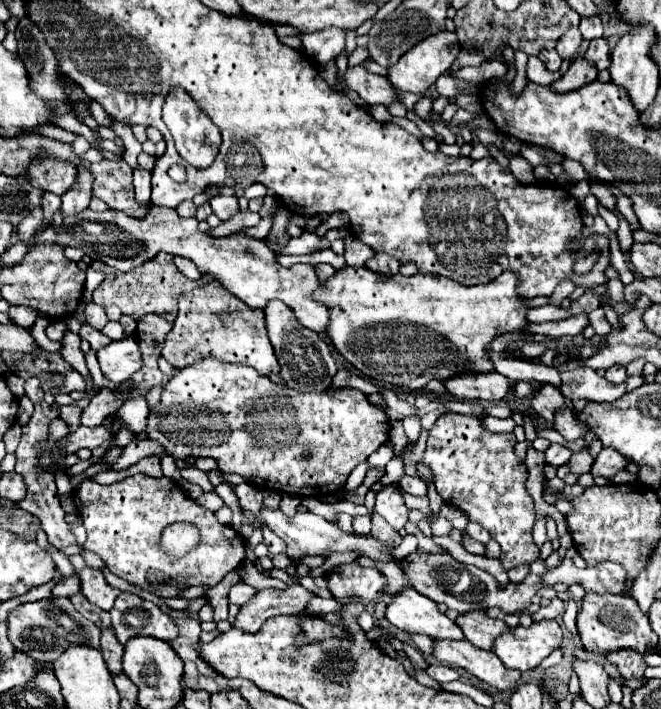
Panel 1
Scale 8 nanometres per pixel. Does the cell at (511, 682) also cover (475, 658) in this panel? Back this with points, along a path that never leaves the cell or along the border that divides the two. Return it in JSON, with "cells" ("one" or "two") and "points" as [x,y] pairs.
{"cells":"one","points":[[492,675]]}

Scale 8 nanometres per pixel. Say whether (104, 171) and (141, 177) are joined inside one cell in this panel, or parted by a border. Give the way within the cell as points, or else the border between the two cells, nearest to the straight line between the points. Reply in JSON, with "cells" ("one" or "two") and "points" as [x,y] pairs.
{"cells":"two","points":[[134,170],[132,178],[134,185],[134,196],[136,197],[136,200],[138,202],[142,202],[142,204],[149,204],[150,202]]}

